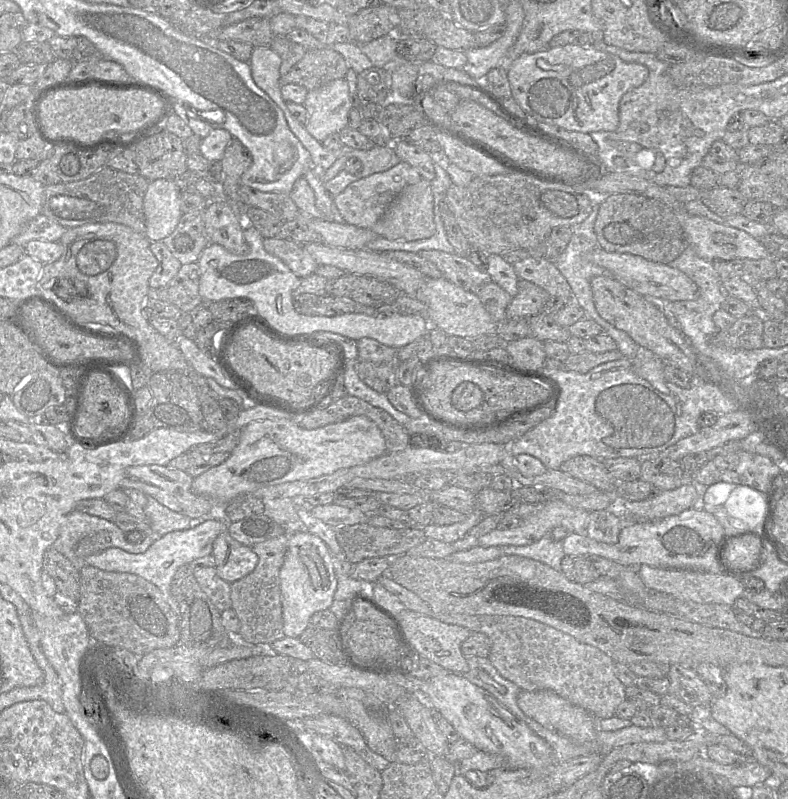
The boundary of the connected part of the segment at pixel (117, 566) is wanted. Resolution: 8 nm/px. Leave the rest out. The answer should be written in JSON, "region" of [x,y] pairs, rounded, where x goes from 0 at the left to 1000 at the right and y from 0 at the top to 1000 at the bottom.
{"region":[[[283,633],[282,650],[263,650],[255,653],[254,656],[242,660],[240,662],[214,666],[198,675],[189,683],[189,686],[181,692],[169,693],[169,692],[162,692],[152,686],[141,685],[126,692],[121,692],[109,697],[109,706],[133,715],[160,716],[160,717],[168,717],[179,721],[180,723],[192,728],[193,731],[195,731],[203,737],[208,751],[216,757],[217,762],[226,768],[226,756],[216,741],[217,727],[223,715],[230,708],[239,706],[250,698],[268,695],[272,676],[283,663],[288,662],[289,657],[291,655],[288,655],[288,651],[284,650],[284,633]]]}

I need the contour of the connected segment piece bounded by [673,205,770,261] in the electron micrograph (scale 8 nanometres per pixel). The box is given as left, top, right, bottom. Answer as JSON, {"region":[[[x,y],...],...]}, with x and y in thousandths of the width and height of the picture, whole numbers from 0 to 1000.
{"region":[[[868,257],[862,262],[854,262],[867,284],[871,307],[877,308],[883,318],[895,325],[905,327],[952,324],[962,325],[977,322],[972,310],[964,300],[954,297],[948,290],[924,283],[918,279],[910,279],[892,270],[881,270],[868,263]]]}

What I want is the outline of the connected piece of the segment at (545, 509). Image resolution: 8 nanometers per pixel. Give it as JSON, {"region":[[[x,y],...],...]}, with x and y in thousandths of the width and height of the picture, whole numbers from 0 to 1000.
{"region":[[[699,626],[668,648],[662,648],[661,657],[648,663],[627,662],[610,671],[607,682],[623,683],[665,683],[675,681],[706,660],[716,660],[723,667],[746,671],[749,641],[728,636],[712,626]]]}

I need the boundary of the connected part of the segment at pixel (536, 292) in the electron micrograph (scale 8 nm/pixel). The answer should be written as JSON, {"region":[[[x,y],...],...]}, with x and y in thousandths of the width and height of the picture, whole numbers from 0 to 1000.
{"region":[[[669,350],[657,352],[657,365],[642,387],[642,399],[670,399],[687,392],[698,368]]]}

